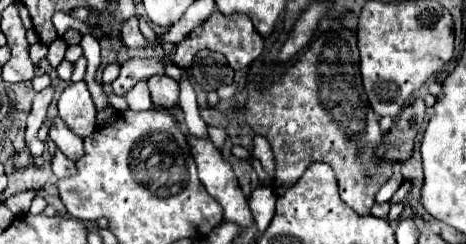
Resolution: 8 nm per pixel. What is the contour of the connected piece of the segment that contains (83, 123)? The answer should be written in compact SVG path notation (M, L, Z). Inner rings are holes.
M85 82L69 84L59 98L59 116L81 138L95 130L95 104Z

